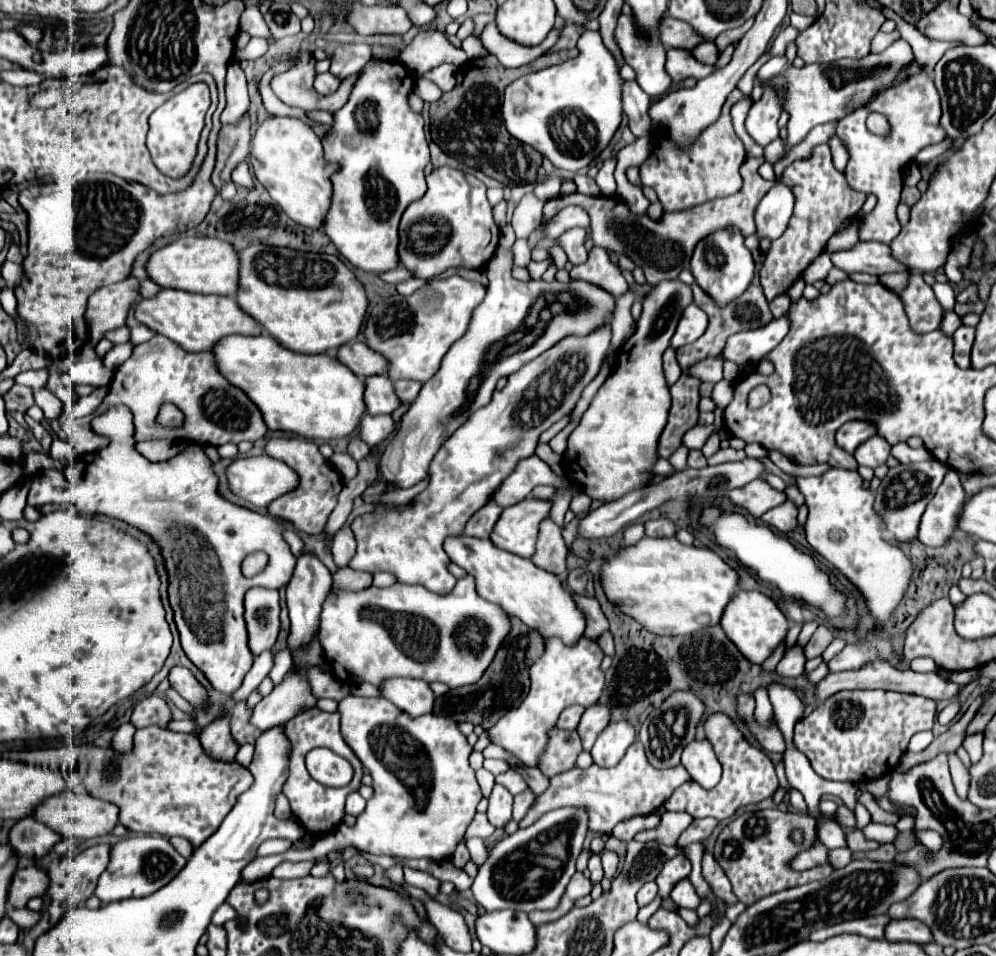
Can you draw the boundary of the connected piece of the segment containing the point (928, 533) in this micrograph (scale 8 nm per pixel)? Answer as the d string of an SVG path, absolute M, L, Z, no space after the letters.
M949 469L921 517L917 539L931 547L945 545L951 533L955 531L955 517L959 515L963 501L965 491L961 487L959 475L953 469Z

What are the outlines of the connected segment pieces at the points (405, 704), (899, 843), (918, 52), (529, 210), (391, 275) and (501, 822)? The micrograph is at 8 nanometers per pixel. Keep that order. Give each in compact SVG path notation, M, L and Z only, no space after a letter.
M395 677L395 679L385 679L377 689L381 697L385 697L387 701L391 701L395 707L409 713L411 717L431 713L433 691L425 681Z
M903 831L897 835L893 845L897 847L897 851L907 851L907 849L911 849L911 845L915 845L915 837L911 831Z
M887 7L882 8L883 14L887 19L892 19L897 23L897 29L901 33L901 37L911 45L913 55L917 61L921 61L925 65L925 71L931 73L935 61L953 45L961 45L961 43L945 43L945 41L933 41L929 37L923 37L923 33L919 33L915 27L903 23L903 19L895 12Z
M533 193L523 195L523 199L519 201L519 205L517 205L515 213L513 213L513 219L511 219L511 225L513 225L515 233L517 233L517 237L527 239L529 233L535 231L541 225L543 205L545 205L545 201L537 199Z
M397 267L397 269L391 269L391 271L385 271L385 273L381 273L379 275L385 283L399 283L399 281L405 281L405 279L409 279L409 275L407 275L407 271L403 271L403 267Z
M495 785L493 793L489 795L489 807L487 807L487 819L495 829L505 829L505 825L511 821L511 807L513 807L513 795L501 787Z

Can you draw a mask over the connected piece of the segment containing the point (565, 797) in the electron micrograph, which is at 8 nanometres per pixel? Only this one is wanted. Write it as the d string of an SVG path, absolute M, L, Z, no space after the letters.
M635 741L615 767L607 769L593 763L587 769L573 767L567 773L559 773L551 777L547 791L529 809L527 817L519 823L519 827L529 827L537 819L541 819L545 813L559 807L583 807L589 815L591 831L611 833L613 827L625 819L631 819L635 815L655 813L671 797L671 793L687 781L691 781L691 775L687 773L683 765L677 765L673 769L655 769L643 751L643 745Z

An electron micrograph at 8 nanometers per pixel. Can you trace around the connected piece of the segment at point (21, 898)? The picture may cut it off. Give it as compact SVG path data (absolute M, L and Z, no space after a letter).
M35 865L15 871L9 887L9 903L13 907L25 907L29 899L43 897L47 893L49 881L49 873Z

